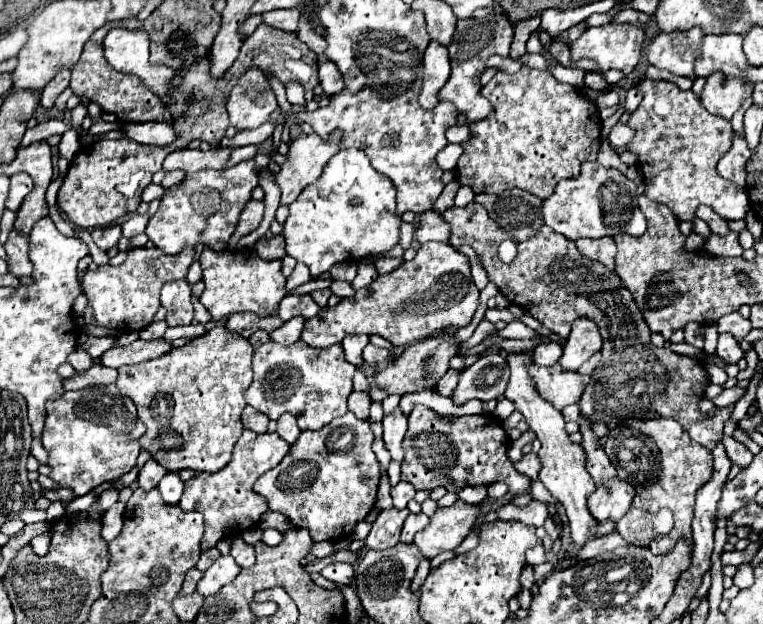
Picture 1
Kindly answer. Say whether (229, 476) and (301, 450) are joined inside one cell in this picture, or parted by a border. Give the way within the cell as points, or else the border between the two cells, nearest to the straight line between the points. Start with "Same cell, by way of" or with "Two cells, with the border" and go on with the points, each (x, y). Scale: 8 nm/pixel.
Two cells, with the border (269, 509), (267, 500), (263, 498), (263, 495), (254, 491), (254, 483), (264, 473), (273, 469), (282, 461), (290, 450), (290, 446)

